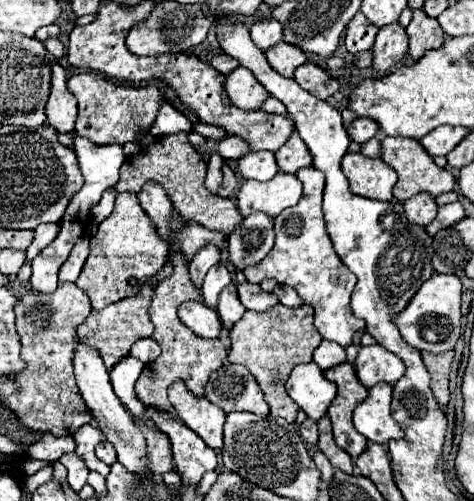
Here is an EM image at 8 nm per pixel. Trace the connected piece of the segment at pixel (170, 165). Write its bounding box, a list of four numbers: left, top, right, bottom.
[114,133,242,235]

